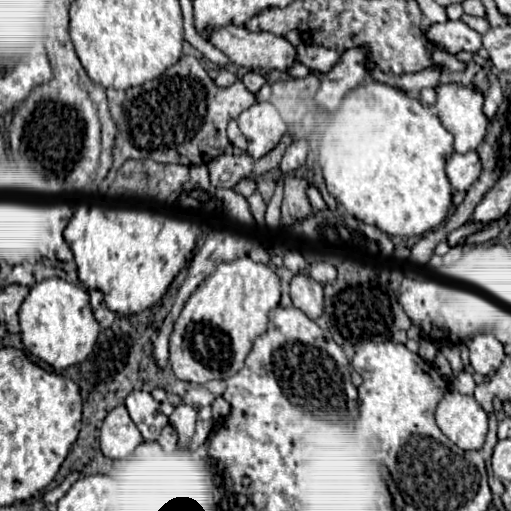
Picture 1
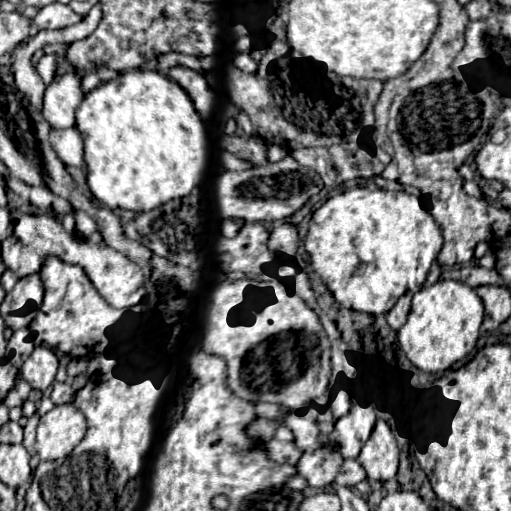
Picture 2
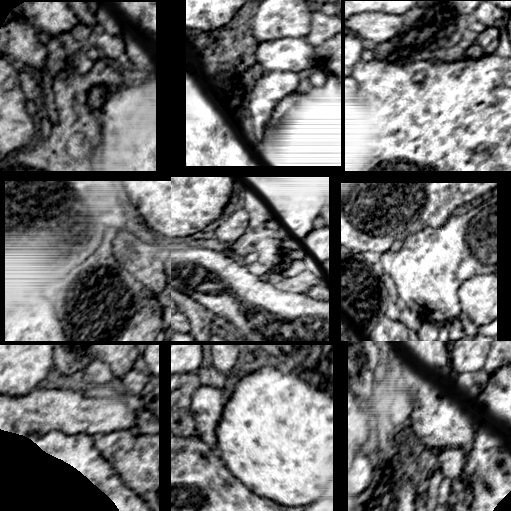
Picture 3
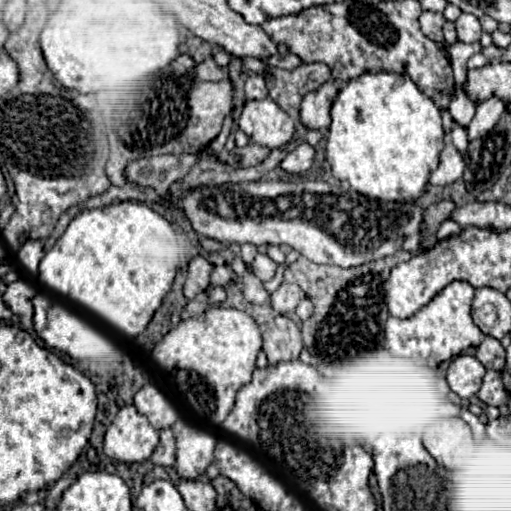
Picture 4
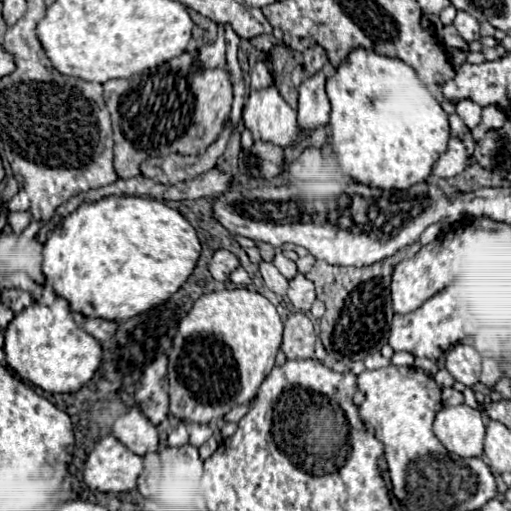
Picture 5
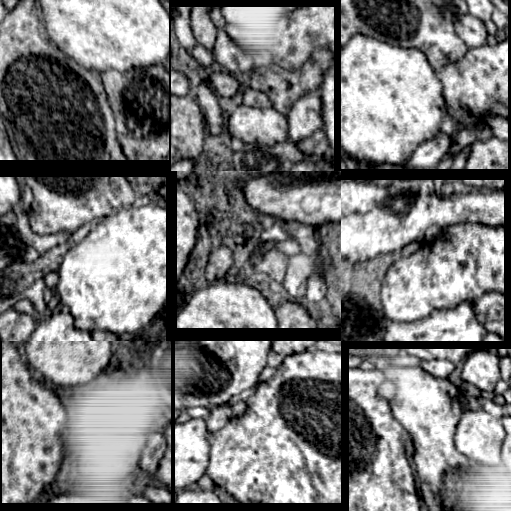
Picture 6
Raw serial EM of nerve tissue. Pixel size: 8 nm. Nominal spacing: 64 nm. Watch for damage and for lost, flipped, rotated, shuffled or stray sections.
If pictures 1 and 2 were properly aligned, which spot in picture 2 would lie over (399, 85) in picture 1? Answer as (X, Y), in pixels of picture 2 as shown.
(123, 73)

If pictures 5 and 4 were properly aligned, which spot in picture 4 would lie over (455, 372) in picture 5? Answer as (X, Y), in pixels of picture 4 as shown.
(453, 385)

